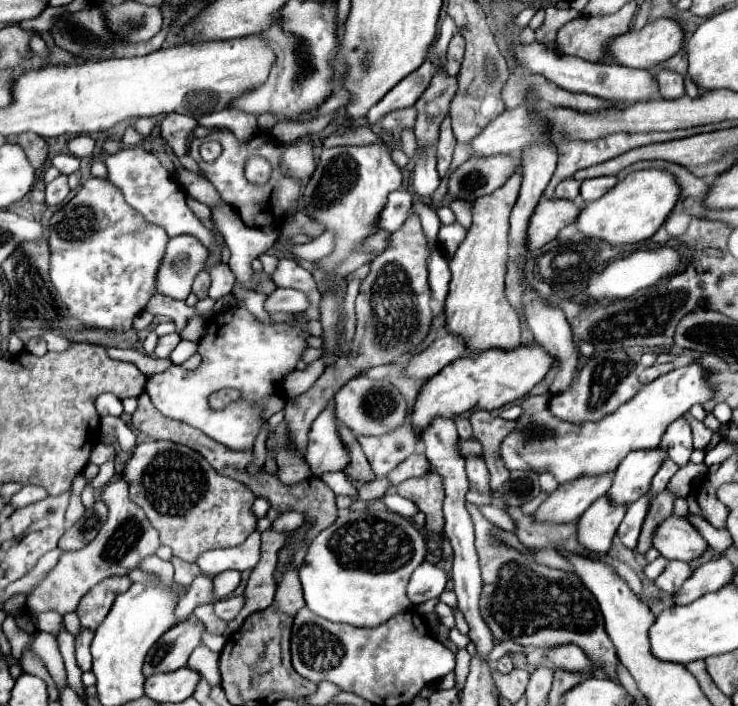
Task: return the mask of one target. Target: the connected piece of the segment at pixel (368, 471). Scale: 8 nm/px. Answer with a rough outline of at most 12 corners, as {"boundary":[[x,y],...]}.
{"boundary":[[340,427],[340,437],[350,451],[350,465],[344,473],[354,481],[374,481],[358,439]]}

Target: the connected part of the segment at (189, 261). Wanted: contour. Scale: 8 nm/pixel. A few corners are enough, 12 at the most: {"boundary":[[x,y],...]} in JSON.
{"boundary":[[194,235],[170,239],[158,293],[184,301],[208,249]]}

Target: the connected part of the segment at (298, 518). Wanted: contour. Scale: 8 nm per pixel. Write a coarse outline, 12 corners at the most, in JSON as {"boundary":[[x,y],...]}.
{"boundary":[[280,513],[276,531],[290,533],[304,521],[302,513]]}

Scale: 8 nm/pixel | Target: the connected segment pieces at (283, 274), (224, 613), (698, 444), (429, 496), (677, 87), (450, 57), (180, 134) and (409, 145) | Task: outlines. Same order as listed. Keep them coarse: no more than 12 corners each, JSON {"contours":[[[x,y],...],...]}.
{"contours":[[[280,259],[272,281],[302,289],[310,309],[318,309],[320,291],[310,271],[294,259]],[[244,595],[214,605],[220,619],[232,621],[246,603]],[[692,419],[692,433],[694,433],[694,449],[706,451],[712,431],[704,423]],[[428,471],[396,485],[424,515],[426,529],[442,533],[444,485]],[[660,69],[656,79],[664,99],[678,99],[684,91],[684,77]],[[456,33],[448,45],[446,71],[458,75],[464,59],[464,37]],[[170,113],[162,137],[176,157],[188,153],[196,119]],[[411,129],[401,132],[402,150],[413,158],[417,152],[416,138]]]}

